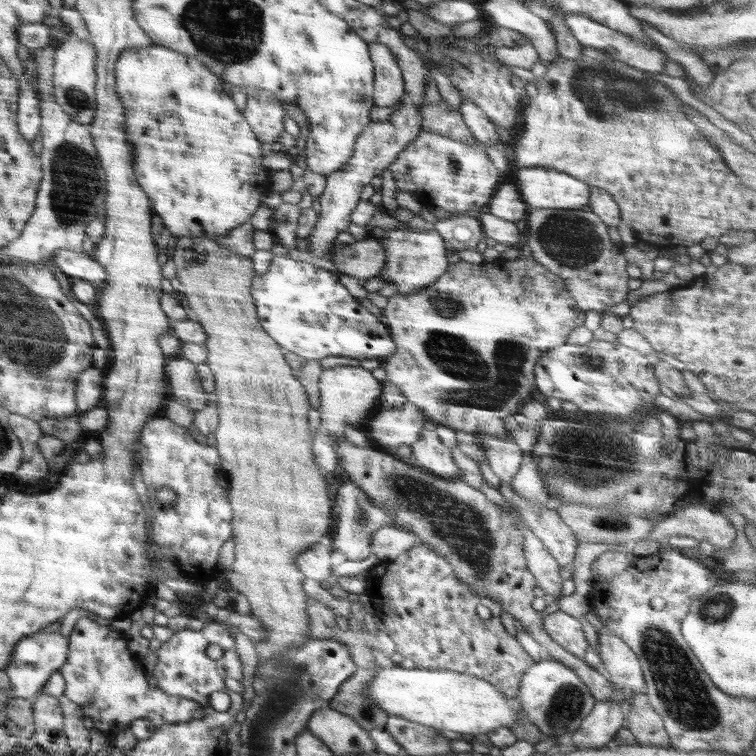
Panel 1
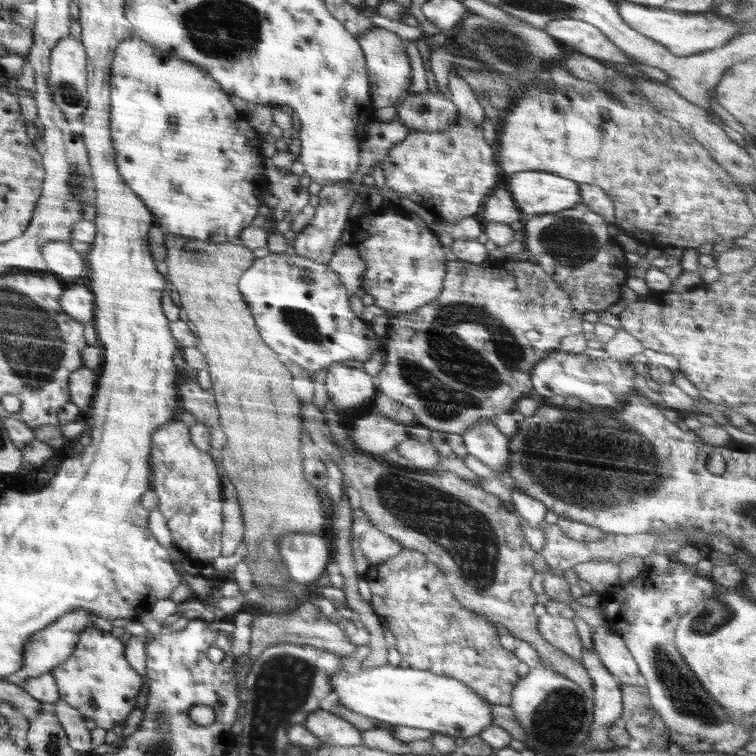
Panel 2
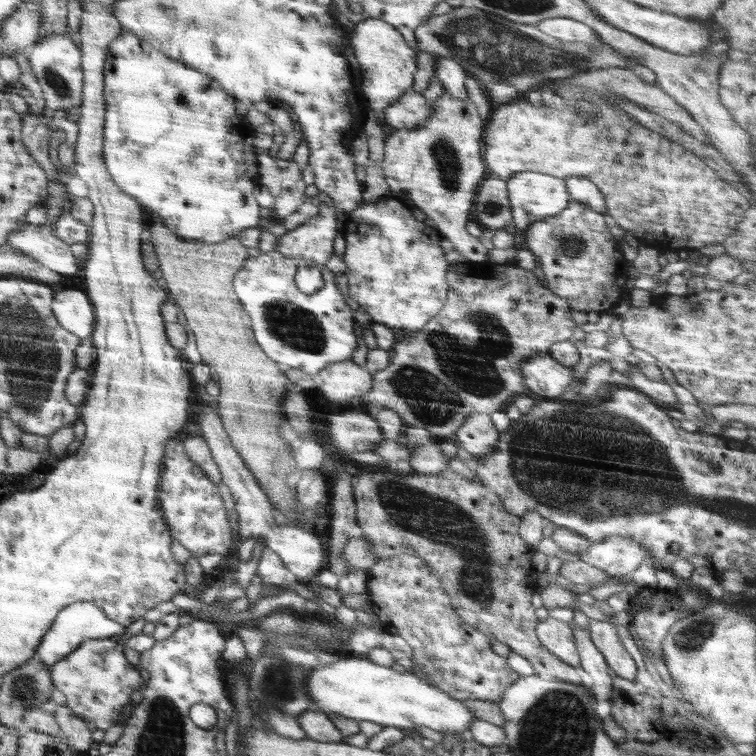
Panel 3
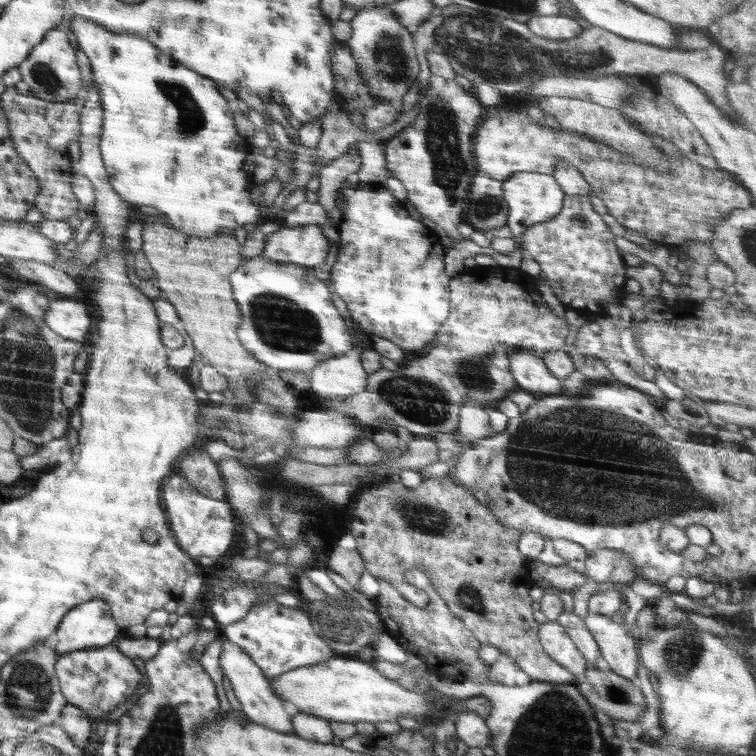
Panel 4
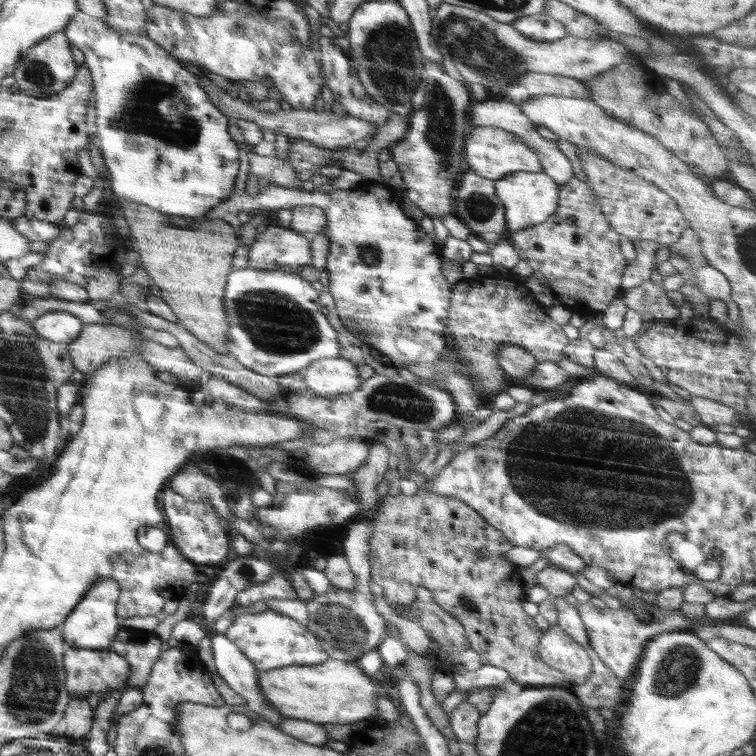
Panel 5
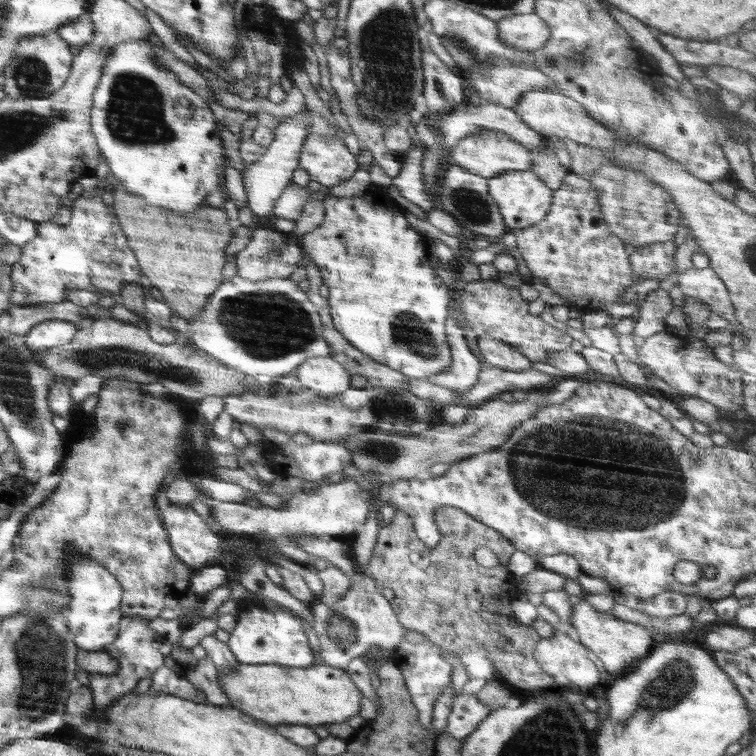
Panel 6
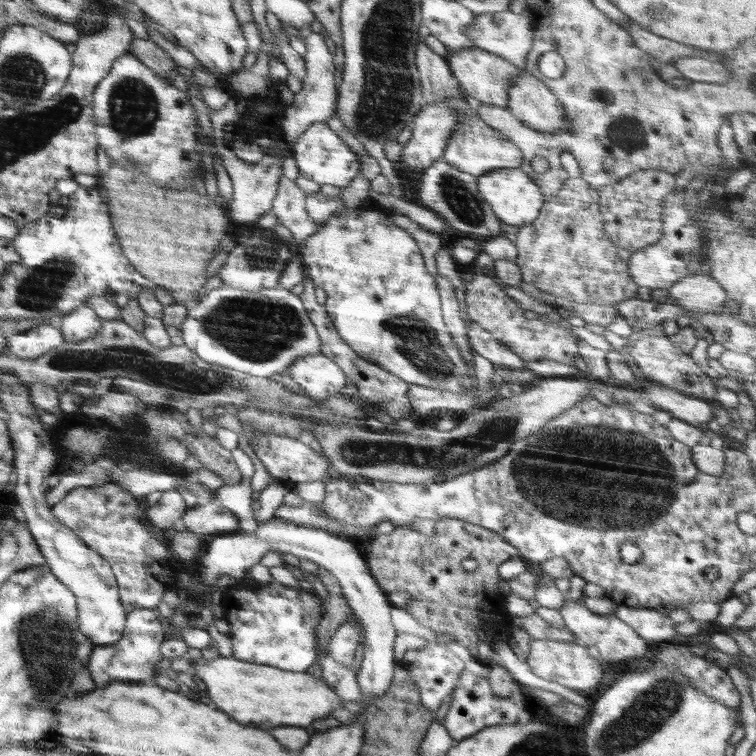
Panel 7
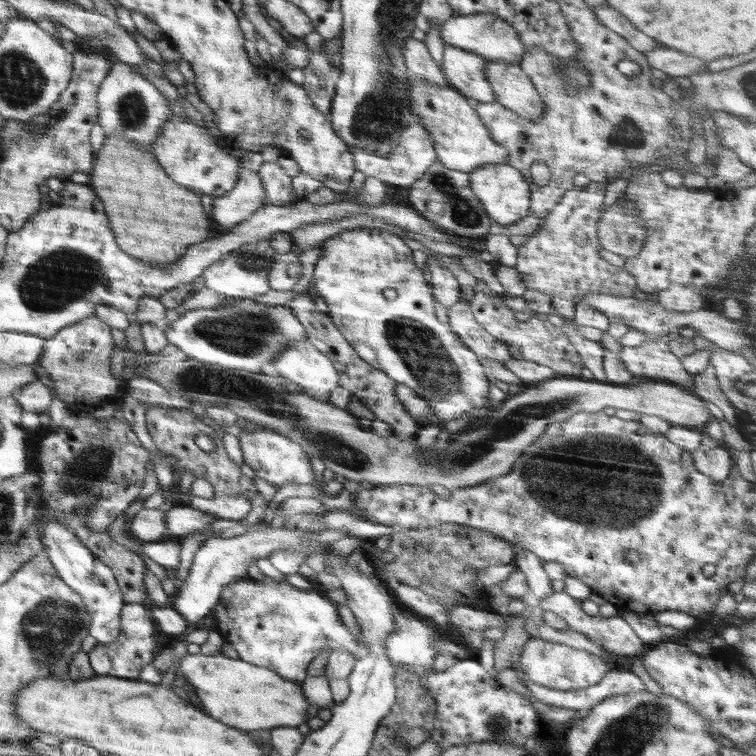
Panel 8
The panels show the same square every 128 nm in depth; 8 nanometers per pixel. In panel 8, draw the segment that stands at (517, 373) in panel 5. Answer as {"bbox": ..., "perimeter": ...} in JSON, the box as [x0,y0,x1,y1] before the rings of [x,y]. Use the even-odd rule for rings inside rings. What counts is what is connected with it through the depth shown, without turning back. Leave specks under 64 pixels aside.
{"bbox":[446,296,513,363],"perimeter":[[[462,296],[458,301],[456,305],[449,308],[446,315],[449,318],[450,330],[461,338],[463,344],[475,352],[480,359],[492,358],[502,363],[513,358],[503,342],[495,339],[476,322],[469,308],[469,302]]]}

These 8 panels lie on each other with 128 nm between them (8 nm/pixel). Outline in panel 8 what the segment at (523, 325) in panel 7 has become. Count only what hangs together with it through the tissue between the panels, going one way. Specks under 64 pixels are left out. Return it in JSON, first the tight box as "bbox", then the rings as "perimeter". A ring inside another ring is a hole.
{"bbox":[469,279,584,377],"perimeter":[[[478,279],[473,290],[474,296],[469,301],[473,317],[486,332],[508,347],[513,358],[546,365],[564,377],[580,376],[584,367],[583,362],[561,327],[552,324],[548,319],[541,320],[534,316],[528,322],[516,319],[514,310],[508,308],[502,296],[492,291],[484,280]]]}

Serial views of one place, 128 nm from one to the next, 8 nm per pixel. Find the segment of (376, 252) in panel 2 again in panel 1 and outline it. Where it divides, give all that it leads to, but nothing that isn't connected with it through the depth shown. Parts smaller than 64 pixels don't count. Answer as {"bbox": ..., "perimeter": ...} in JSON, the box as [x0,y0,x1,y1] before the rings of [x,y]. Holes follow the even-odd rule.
{"bbox":[376,228,449,293],"perimeter":[[[396,228],[377,239],[384,246],[385,263],[380,274],[376,276],[381,276],[385,284],[393,282],[397,286],[397,293],[420,291],[430,283],[434,283],[449,268],[445,238],[436,229],[426,231]]]}

